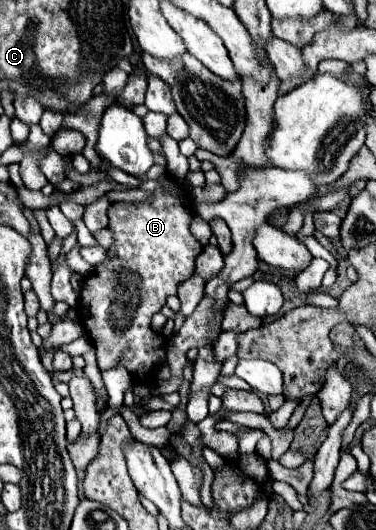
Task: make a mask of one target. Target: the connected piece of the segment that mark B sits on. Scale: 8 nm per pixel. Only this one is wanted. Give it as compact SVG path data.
M157 189L157 191L155 191L155 197L153 197L151 201L131 203L131 205L129 205L129 203L111 203L109 213L107 213L107 215L109 215L109 229L115 233L115 245L109 249L111 259L105 261L105 263L101 263L101 265L97 267L97 271L95 271L91 277L85 279L83 289L81 289L81 295L79 295L79 307L83 307L83 311L81 311L81 321L83 321L83 325L85 325L87 333L89 333L91 343L95 345L99 367L117 367L117 365L123 365L123 367L125 367L127 371L131 371L131 373L135 373L135 371L145 371L145 375L153 375L153 371L157 371L157 367L167 365L167 343L169 343L169 341L167 341L163 335L159 335L159 333L155 333L155 331L151 329L151 317L153 317L157 311L161 311L161 307L165 305L165 297L167 297L169 293L175 295L175 293L177 293L177 285L183 283L185 279L189 279L189 277L195 273L195 259L197 259L197 255L203 251L203 245L201 245L201 243L191 235L191 231L189 231L191 213L193 213L193 205L191 205L189 197L169 195L169 193L165 193L163 189Z

